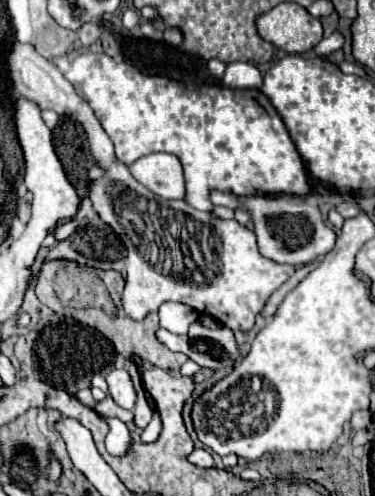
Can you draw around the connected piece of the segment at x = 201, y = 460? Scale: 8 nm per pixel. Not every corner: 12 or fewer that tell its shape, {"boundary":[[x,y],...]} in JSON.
{"boundary":[[194,449],[188,459],[196,467],[212,467],[206,449]]}

